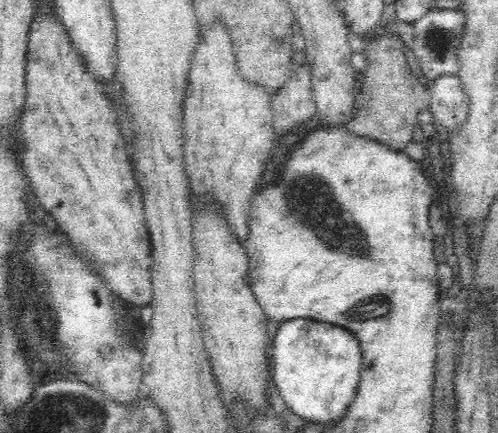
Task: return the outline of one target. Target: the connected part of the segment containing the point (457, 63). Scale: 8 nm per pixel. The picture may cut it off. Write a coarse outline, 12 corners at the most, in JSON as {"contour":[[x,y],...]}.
{"contour":[[436,8],[412,25],[422,76],[461,80],[469,14]]}

